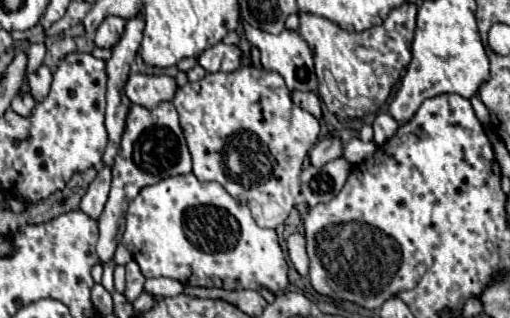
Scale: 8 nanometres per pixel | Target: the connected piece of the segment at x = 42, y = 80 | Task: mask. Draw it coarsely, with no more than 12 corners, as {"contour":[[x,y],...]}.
{"contour":[[46,65],[28,73],[30,93],[42,101],[52,83],[52,73]]}

